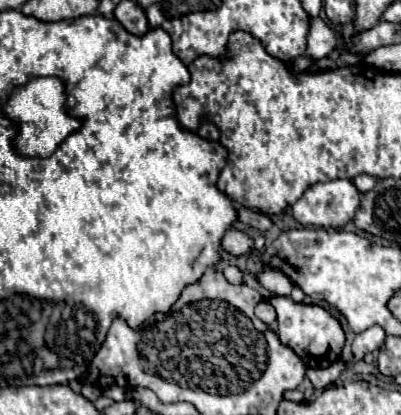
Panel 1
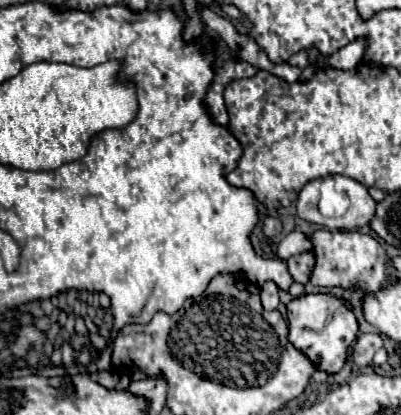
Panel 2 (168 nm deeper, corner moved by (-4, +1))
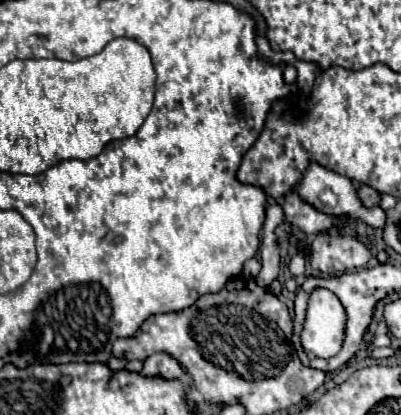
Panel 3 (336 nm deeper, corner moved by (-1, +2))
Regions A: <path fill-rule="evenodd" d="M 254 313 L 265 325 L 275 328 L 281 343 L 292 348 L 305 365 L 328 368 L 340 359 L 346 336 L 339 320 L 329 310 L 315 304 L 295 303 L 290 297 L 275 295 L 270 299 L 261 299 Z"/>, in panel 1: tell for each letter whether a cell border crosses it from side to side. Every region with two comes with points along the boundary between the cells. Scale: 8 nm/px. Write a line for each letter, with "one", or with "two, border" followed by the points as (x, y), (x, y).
A: two, border (268, 299), (275, 311), (276, 327)

